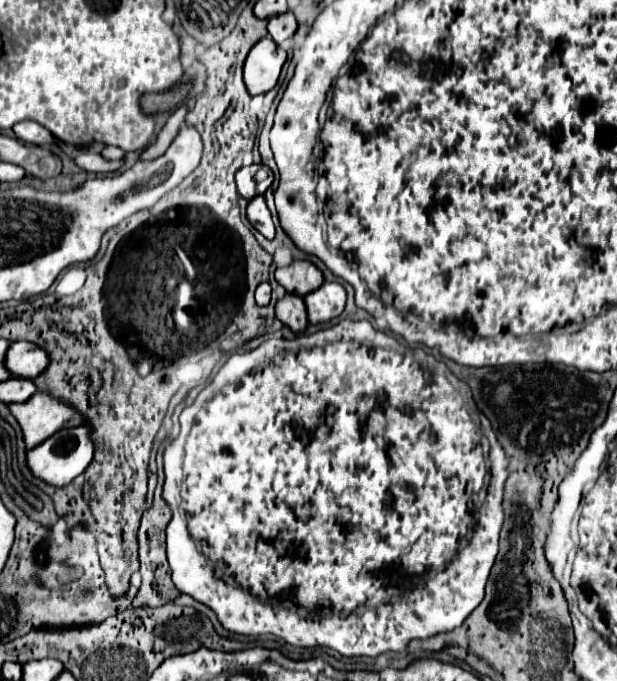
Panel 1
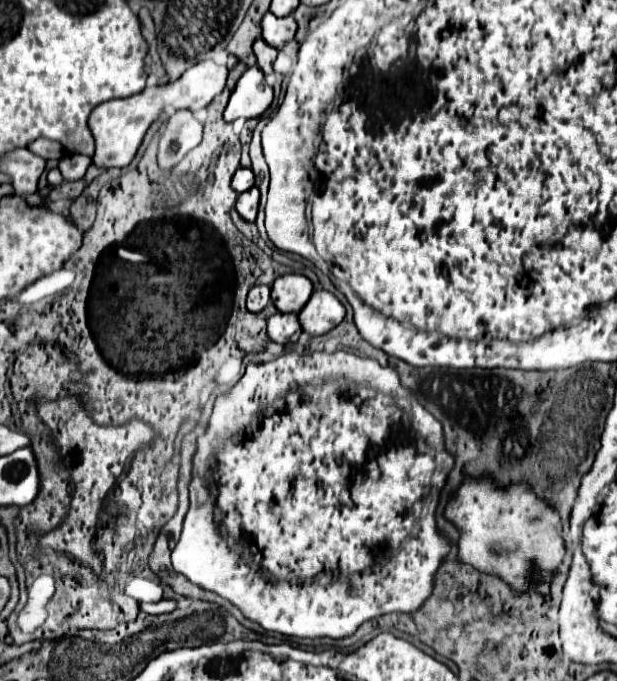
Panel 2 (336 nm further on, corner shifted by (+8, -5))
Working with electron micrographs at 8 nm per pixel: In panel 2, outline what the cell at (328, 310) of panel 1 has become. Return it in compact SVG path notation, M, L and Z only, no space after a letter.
M327 290L311 294L307 306L299 312L303 332L309 336L321 336L333 330L345 318L345 306Z

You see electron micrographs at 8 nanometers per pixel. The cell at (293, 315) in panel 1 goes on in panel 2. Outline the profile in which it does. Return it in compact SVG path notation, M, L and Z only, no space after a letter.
M277 312L267 320L267 332L269 338L277 344L295 344L301 336L301 324L297 320L297 314L281 314Z

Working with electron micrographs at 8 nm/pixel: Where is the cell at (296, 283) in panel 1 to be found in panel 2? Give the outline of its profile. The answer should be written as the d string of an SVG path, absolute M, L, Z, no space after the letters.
M301 274L279 276L271 286L271 300L279 312L299 312L313 292L309 278Z

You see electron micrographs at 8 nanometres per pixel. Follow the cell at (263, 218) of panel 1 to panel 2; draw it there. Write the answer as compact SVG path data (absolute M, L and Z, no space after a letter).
M253 186L251 190L247 190L245 194L239 194L235 210L249 222L255 222L257 216L257 206L259 206L259 190L257 186Z

